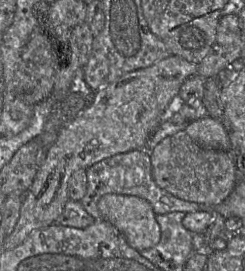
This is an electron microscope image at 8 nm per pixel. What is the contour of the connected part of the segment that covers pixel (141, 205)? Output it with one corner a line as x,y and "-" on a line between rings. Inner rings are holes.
106,194
99,200
98,208
104,220
115,226
137,251
159,243
160,226
147,200
133,195

